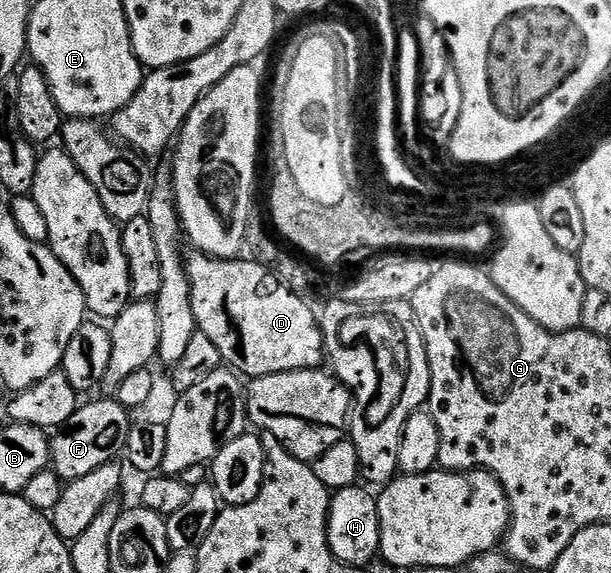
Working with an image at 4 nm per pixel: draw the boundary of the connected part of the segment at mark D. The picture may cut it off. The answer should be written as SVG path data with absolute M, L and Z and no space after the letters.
M191 251L185 257L186 273L192 286L192 314L196 314L198 331L212 338L223 361L246 378L271 376L277 372L298 372L301 368L318 368L324 360L322 325L307 301L296 298L264 266L249 258L217 260L204 252Z

